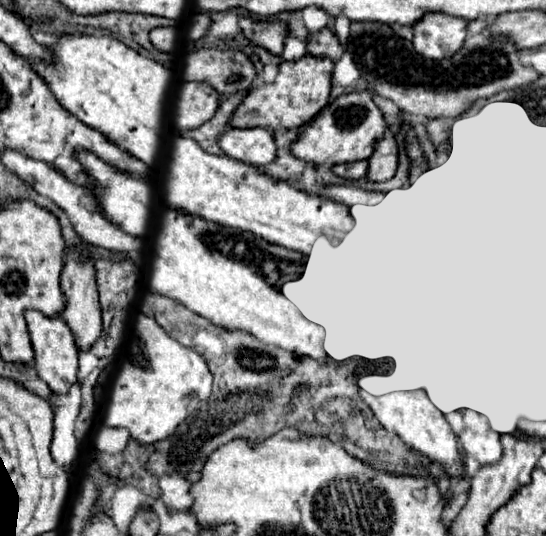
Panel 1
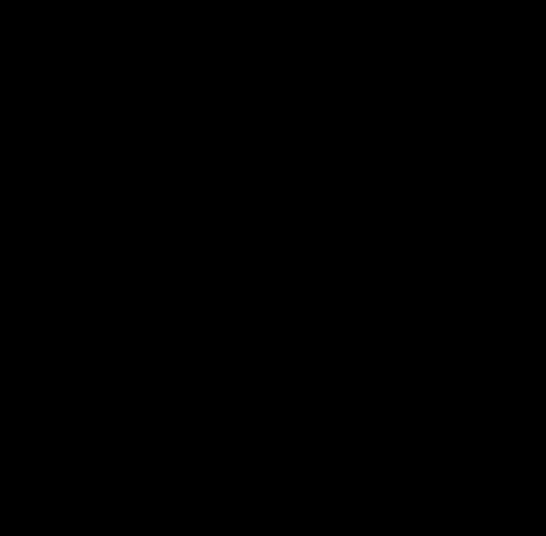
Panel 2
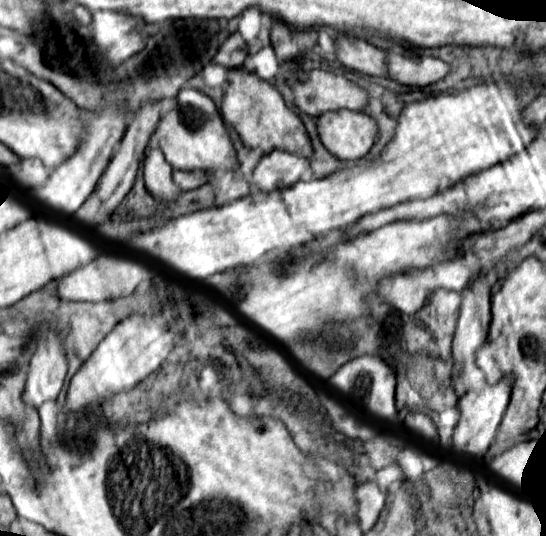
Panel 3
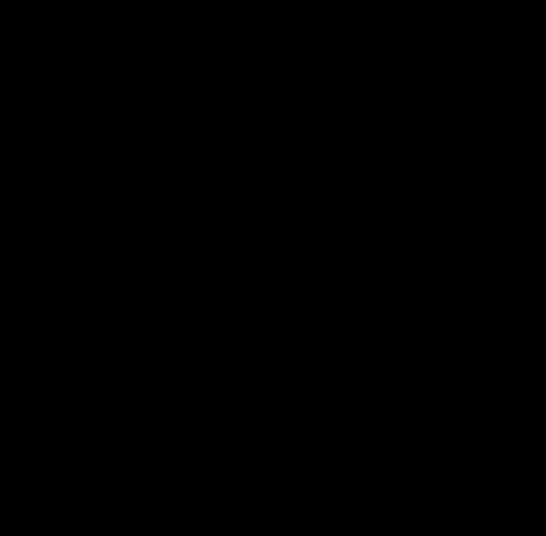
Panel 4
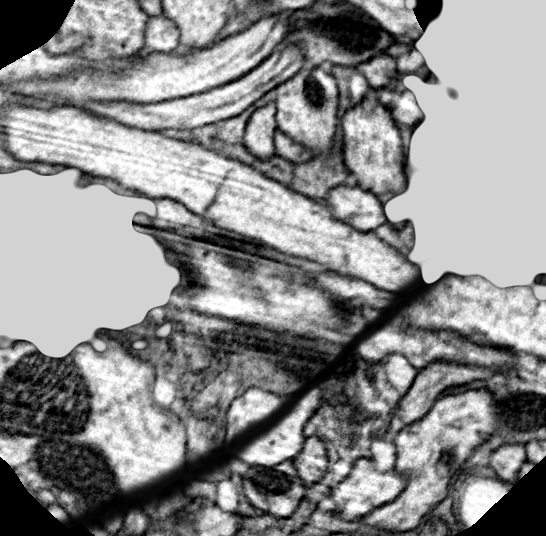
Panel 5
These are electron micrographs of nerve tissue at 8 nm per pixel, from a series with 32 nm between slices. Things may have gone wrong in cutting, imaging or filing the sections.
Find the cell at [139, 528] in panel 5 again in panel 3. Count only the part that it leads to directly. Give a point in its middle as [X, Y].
[349, 535]

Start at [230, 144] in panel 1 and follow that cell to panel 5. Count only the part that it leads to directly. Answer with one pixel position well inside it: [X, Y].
[359, 209]

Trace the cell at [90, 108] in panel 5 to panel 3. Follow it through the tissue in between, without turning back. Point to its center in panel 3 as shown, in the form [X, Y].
[119, 177]

